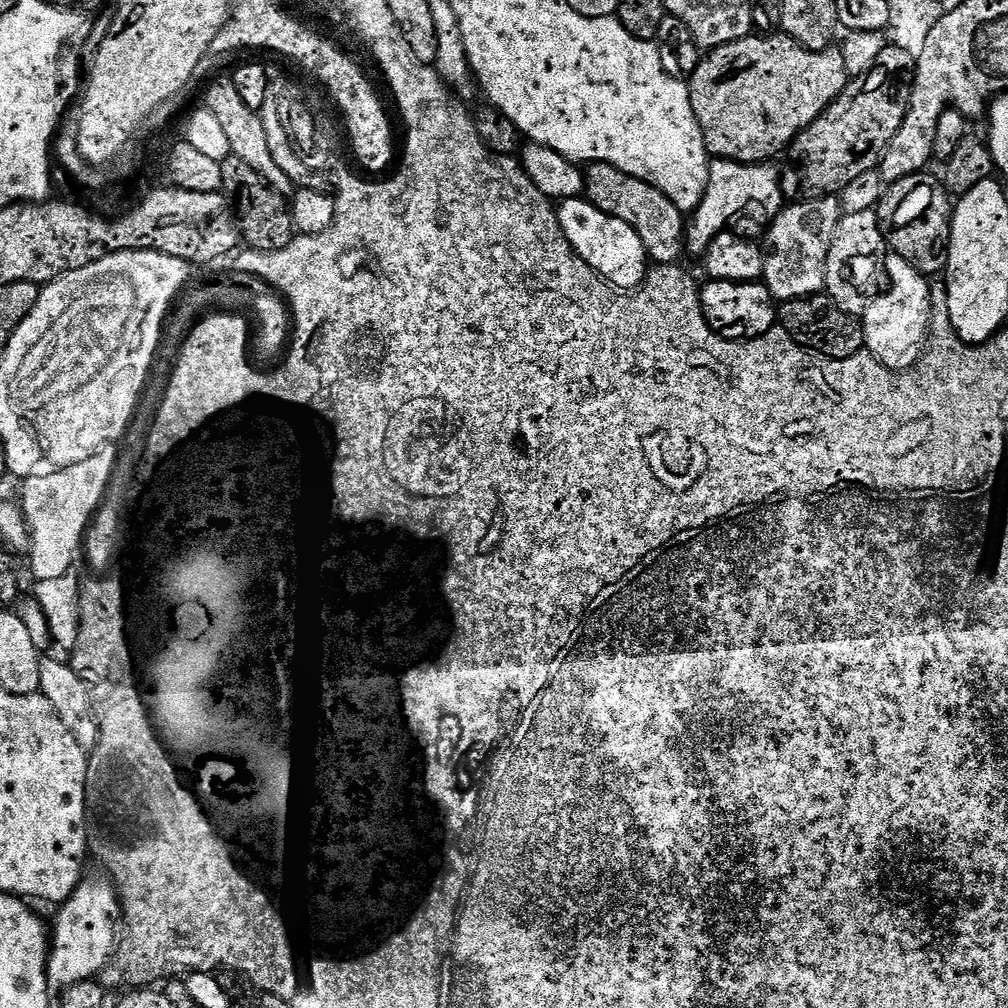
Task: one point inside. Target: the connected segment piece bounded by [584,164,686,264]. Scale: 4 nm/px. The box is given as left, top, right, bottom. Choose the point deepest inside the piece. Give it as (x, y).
(662, 227)

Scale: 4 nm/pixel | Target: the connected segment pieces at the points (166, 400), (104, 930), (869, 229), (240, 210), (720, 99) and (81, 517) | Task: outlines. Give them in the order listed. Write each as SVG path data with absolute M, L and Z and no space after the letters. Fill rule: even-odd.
M217 311L215 314L205 315L196 320L192 325L191 332L185 338L180 347L179 355L174 360L176 369L168 380L168 389L160 400L160 409L152 420L152 429L148 432L148 445L145 446L142 459L156 460L156 456L164 456L180 436L188 436L204 416L212 416L216 408L224 408L224 404L232 404L232 400L240 400L240 396L248 396L248 384L240 384L240 376L228 376L224 368L232 368L232 360L239 359L240 348L250 348L248 338L248 324L243 320L243 315L229 314L227 311Z
M81 879L69 900L59 905L56 916L56 932L51 937L47 984L49 993L59 994L72 984L93 979L103 971L112 959L118 943L118 921L122 916L120 901L115 888L107 879Z
M873 209L862 210L860 214L841 215L838 230L830 246L830 254L826 258L824 287L827 295L832 297L839 308L846 310L846 314L857 318L863 317L864 309L870 303L869 297L864 297L864 291L879 272L881 275L888 251L888 243L884 241L880 229L880 217Z
M228 156L220 161L222 178L234 197L234 211L238 217L238 232L249 249L254 252L277 252L286 250L290 242L296 239L298 233L292 221L292 209L289 201L276 188L268 183L261 172L254 170L242 158ZM236 195L236 200L235 196Z
M783 34L756 35L711 49L687 81L690 106L694 106L709 157L739 164L771 161L848 85L846 62L838 50L811 52Z
M105 450L95 452L93 456L77 464L44 470L23 481L22 507L28 520L32 572L37 581L62 578L67 572L73 571L72 563L75 562L76 555L81 555L82 545L90 528L90 518L95 517L101 507L115 468L115 454L112 450Z

